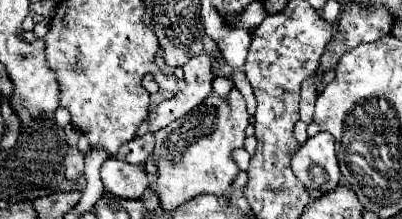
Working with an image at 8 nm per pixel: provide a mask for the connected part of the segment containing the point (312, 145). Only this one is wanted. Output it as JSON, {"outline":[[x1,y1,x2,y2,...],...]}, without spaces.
{"outline":[[319,132,297,150,297,154,291,158,291,168,301,184,323,193,339,184,341,172,333,146,333,134]]}

